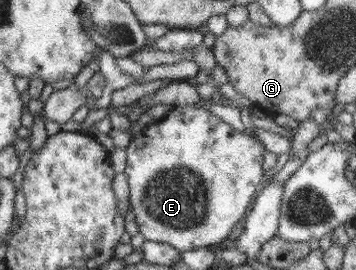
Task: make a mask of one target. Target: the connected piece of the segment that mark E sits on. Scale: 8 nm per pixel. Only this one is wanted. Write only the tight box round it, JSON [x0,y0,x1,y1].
[124,105,265,254]

